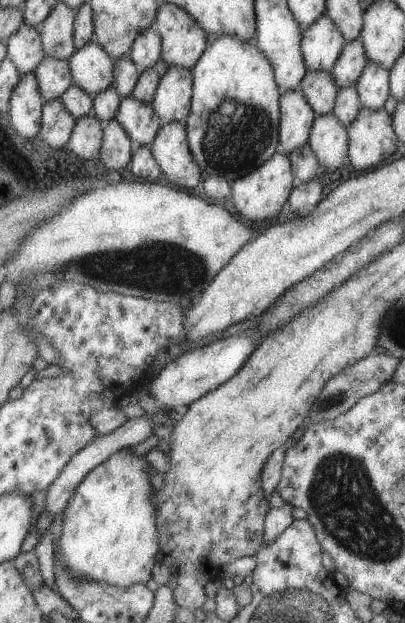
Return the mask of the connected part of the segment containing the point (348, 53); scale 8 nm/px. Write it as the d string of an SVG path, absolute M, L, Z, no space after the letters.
M360 37L345 42L329 71L338 88L349 86L351 83L355 84L367 61Z

